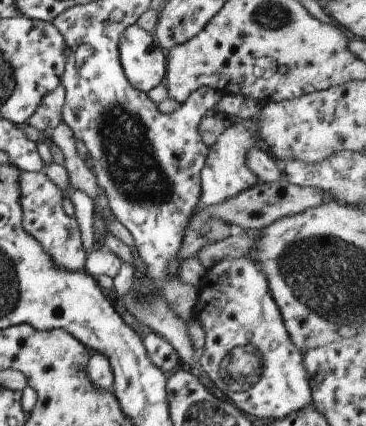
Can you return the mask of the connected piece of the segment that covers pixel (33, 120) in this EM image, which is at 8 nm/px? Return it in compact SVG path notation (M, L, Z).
M63 84L59 85L55 91L45 95L37 111L28 119L29 125L46 133L54 130L62 121L65 95Z

